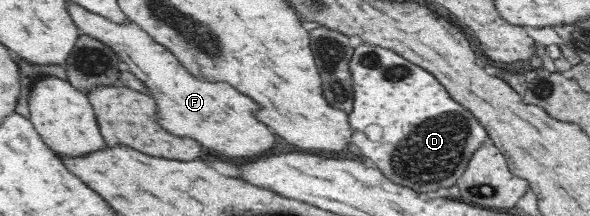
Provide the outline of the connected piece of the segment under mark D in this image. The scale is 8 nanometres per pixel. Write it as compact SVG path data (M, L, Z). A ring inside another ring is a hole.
M363 43L354 49L349 71L354 89L354 108L349 111L349 123L354 130L351 143L356 144L362 155L370 158L394 184L419 193L432 192L438 188L448 189L456 185L464 174L473 152L483 142L490 140L476 118L458 102L454 102L430 72L414 66L393 50Z

